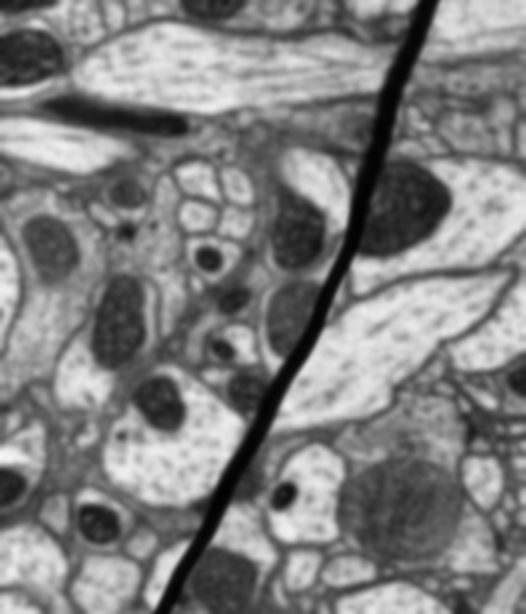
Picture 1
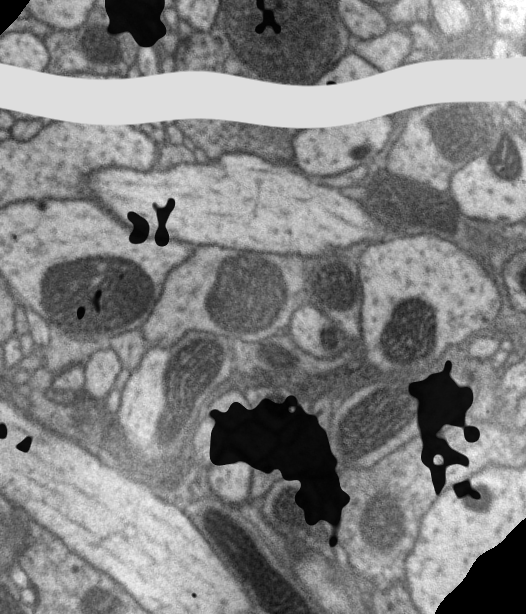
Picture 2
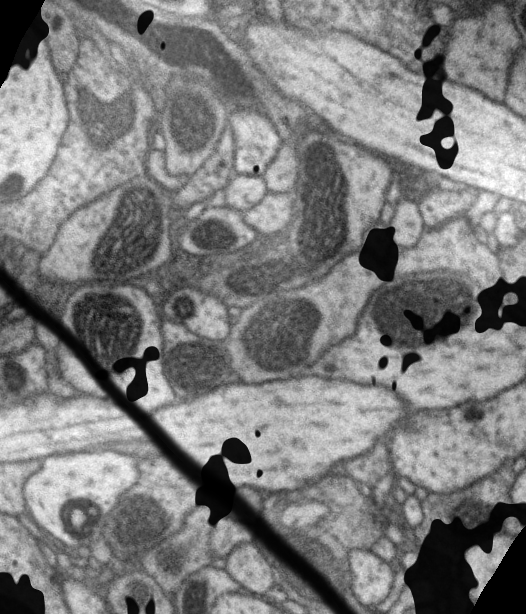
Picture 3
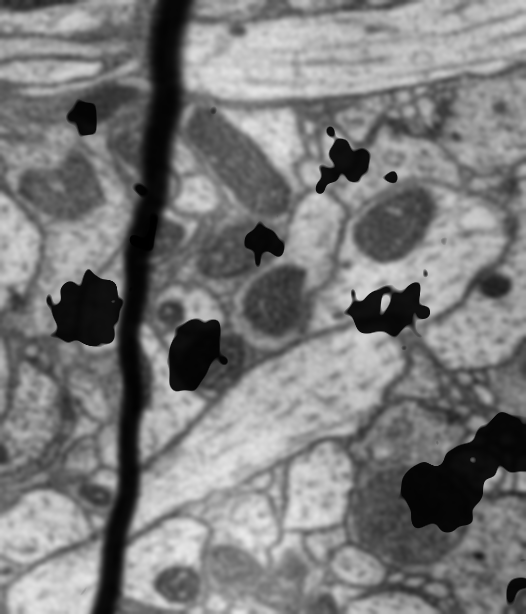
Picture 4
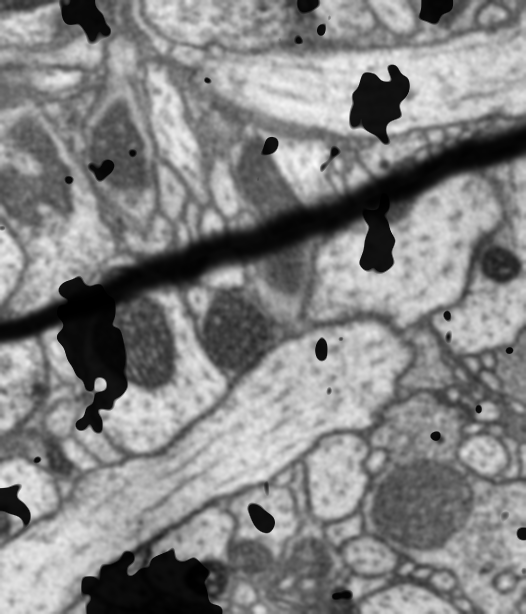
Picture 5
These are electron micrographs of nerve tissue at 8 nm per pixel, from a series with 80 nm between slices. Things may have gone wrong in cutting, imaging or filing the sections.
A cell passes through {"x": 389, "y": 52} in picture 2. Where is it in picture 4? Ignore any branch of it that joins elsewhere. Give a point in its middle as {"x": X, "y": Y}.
{"x": 319, "y": 545}

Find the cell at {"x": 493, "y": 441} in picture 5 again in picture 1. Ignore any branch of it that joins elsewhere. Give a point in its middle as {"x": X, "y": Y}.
{"x": 482, "y": 475}

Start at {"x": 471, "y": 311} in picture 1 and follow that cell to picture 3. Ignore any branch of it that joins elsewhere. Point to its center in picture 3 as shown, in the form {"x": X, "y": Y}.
{"x": 287, "y": 435}

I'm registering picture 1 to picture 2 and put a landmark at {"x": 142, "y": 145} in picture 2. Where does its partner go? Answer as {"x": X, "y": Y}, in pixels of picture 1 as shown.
{"x": 466, "y": 361}

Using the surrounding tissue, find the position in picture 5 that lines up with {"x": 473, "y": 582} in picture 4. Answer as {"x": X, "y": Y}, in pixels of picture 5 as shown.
{"x": 478, "y": 569}

